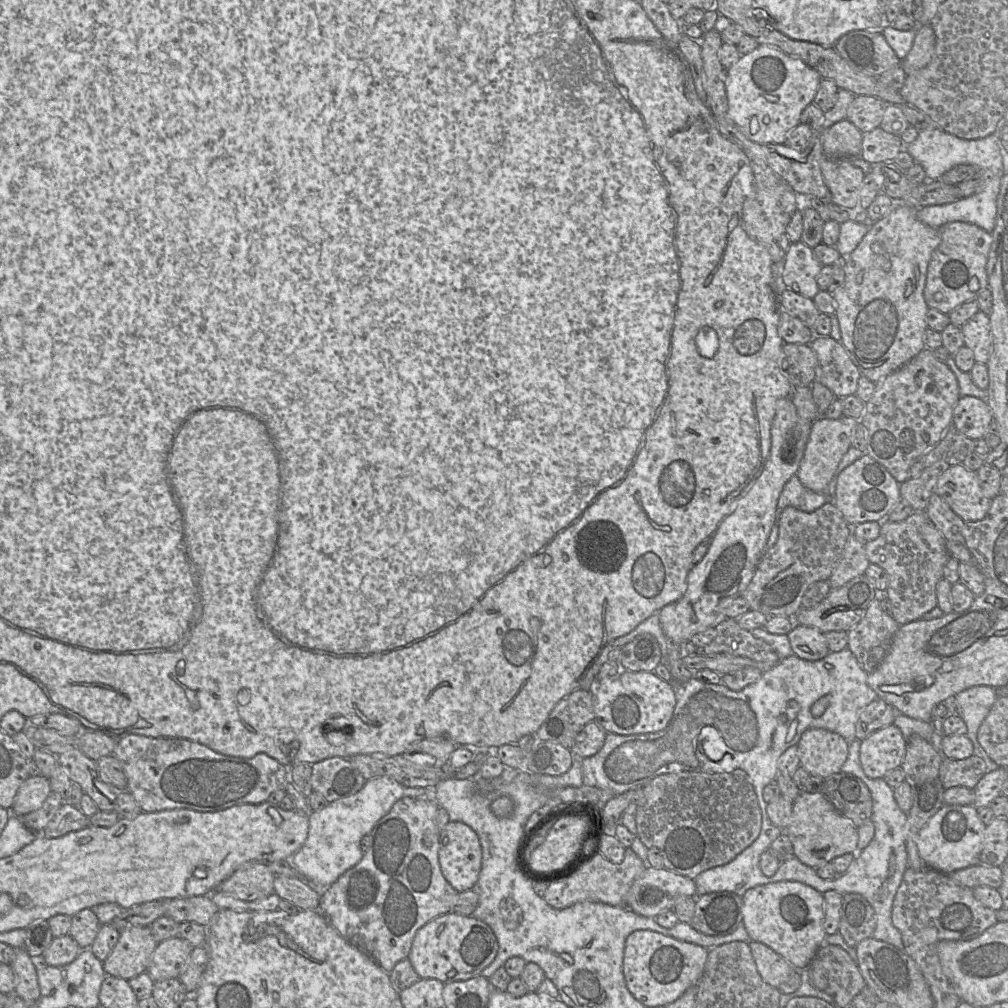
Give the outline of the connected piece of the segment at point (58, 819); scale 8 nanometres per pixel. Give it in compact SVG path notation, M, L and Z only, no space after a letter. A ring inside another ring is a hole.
M64 802L41 835L47 838L57 838L82 830L89 825L89 817L83 814L79 807Z

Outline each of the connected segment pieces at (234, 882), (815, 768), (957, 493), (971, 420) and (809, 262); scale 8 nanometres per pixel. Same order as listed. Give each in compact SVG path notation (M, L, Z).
M252 862L237 869L218 890L243 901L254 901L274 892L275 877L268 864Z
M820 728L808 729L796 745L800 767L810 775L825 779L841 772L848 757L849 744L837 733Z
M963 464L945 465L938 476L934 491L963 521L983 519L991 506L992 499L983 494L977 471L969 470Z
M961 396L953 410L952 424L972 440L984 438L992 420L988 403L974 396Z
M802 241L791 243L782 263L783 285L812 299L820 290L817 277L822 266L812 248Z

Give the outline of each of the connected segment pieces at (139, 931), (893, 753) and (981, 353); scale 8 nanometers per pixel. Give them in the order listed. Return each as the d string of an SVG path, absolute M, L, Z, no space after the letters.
M149 926L121 931L115 947L103 962L104 971L127 981L146 972L157 944Z
M893 723L863 739L860 762L865 774L872 779L884 778L899 768L906 754L906 742L901 730Z
M983 311L976 312L961 325L964 345L974 354L974 360L986 364L991 352L991 328L989 316Z

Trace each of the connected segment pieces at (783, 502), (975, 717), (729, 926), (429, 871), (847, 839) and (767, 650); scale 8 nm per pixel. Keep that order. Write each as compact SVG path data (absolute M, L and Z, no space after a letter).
M797 475L792 476L784 485L779 496L775 523L767 539L766 547L772 547L778 539L779 522L783 510L792 506L805 512L813 512L826 503L833 502L836 492L836 486L832 494L827 495L826 492L815 492L805 487Z
M987 685L973 686L945 701L950 713L958 714L967 726L967 736L973 743L974 753L982 754L977 739L978 729L998 697L998 689Z
M714 892L696 897L694 915L689 923L705 935L727 935L742 923L742 898L730 892Z
M404 797L398 800L392 806L390 812L382 817L371 830L371 845L368 850L363 853L360 862L342 874L332 885L321 891L320 912L345 940L367 953L387 973L391 972L399 961L408 958L416 932L436 917L451 912L451 908L456 903L456 896L459 892L445 879L439 864L438 852L441 830L436 824L438 809L439 805L434 798Z
M801 791L793 802L792 814L785 832L793 846L794 856L803 864L818 868L846 853L855 854L858 845L858 827L840 814L820 792Z
M724 618L716 625L717 635L707 645L697 647L697 655L709 656L726 653L746 657L766 665L776 665L781 658L764 640L740 627L736 619Z

